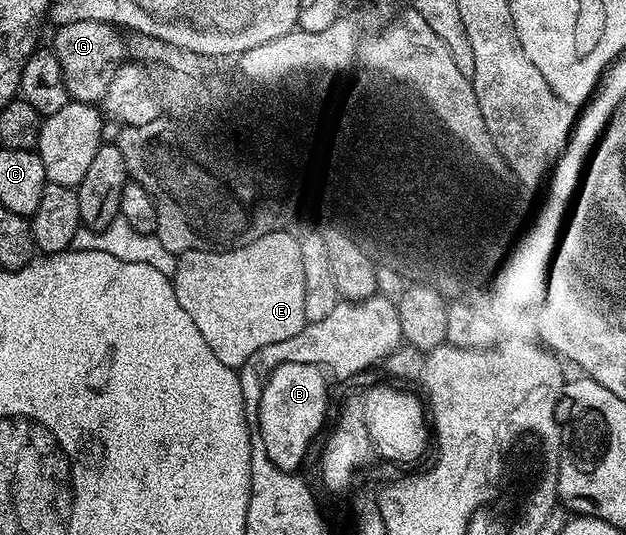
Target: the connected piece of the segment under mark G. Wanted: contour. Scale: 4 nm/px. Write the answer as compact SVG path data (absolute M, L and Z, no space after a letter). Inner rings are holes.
M103 21L68 23L57 26L56 32L52 48L64 71L64 83L71 98L87 103L101 102L108 83L112 83L128 57L127 42L118 34L121 32Z

